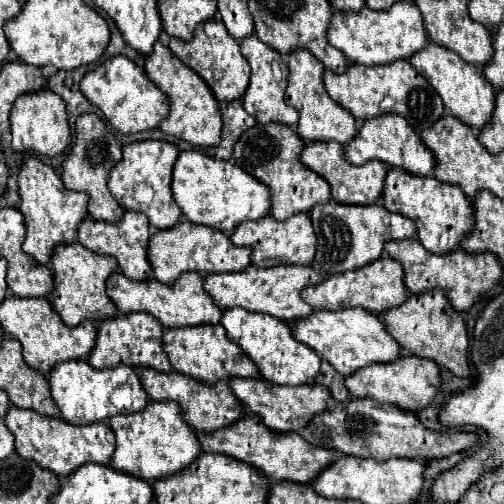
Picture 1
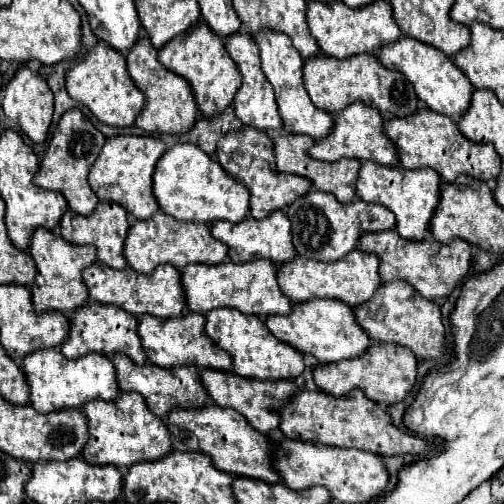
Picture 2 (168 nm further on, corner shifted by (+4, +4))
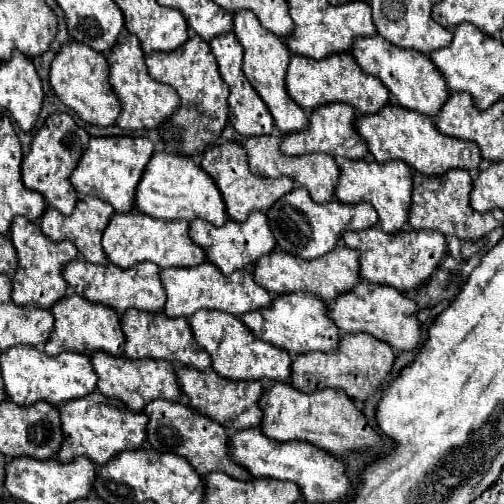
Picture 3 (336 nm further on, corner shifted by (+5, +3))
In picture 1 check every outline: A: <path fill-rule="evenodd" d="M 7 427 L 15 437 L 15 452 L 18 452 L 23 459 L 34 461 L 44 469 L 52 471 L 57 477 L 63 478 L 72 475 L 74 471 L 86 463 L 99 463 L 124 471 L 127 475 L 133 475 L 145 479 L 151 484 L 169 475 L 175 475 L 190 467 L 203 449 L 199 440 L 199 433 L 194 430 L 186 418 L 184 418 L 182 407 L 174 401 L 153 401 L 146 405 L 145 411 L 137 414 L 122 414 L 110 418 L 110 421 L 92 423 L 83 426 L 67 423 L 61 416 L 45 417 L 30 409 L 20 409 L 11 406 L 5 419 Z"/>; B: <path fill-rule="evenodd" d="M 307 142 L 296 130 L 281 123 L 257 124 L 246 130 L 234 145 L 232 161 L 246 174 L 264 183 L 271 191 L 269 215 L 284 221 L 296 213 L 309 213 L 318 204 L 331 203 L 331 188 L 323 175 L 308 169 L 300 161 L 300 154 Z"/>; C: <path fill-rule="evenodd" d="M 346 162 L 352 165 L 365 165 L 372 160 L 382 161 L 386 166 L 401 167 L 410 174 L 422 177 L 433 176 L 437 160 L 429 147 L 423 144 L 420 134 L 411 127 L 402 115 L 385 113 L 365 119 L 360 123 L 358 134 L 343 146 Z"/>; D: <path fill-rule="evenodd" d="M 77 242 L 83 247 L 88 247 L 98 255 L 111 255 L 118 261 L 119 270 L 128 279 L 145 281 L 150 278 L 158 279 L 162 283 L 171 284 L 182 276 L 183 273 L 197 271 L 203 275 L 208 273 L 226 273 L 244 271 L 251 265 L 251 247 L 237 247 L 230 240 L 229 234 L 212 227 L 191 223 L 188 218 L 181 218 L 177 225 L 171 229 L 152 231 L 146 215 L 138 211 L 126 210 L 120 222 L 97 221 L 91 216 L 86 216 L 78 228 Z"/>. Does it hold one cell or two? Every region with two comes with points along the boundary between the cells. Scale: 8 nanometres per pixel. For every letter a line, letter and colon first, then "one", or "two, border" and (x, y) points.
A: two, border (107, 422), (115, 438), (115, 446), (109, 465)
B: one
C: one
D: two, border (152, 231), (149, 236), (147, 251), (153, 277)

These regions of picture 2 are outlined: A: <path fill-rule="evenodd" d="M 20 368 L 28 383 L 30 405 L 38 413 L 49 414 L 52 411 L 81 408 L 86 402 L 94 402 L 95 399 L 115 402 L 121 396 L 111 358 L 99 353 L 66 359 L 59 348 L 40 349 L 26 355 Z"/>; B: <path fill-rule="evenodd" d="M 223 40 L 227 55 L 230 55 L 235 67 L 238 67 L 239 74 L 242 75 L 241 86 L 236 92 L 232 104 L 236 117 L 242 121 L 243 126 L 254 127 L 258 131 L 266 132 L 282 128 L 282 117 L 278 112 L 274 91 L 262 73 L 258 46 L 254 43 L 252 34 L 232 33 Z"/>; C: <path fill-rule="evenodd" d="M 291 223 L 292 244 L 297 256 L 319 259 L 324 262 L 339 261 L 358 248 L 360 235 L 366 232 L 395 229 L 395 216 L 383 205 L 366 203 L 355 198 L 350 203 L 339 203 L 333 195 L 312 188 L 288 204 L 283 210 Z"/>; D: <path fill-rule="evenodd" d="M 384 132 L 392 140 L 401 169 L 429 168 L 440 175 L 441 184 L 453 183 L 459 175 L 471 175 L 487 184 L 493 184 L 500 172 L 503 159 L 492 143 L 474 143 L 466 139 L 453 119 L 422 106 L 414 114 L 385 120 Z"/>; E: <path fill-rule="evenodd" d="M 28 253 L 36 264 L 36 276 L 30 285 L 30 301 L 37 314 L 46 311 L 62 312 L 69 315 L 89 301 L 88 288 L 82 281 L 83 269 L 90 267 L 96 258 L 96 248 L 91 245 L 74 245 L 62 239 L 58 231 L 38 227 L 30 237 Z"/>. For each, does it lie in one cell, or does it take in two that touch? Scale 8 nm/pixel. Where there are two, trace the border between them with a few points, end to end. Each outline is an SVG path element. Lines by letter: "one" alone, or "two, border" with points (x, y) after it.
A: one
B: one
C: one
D: one
E: one

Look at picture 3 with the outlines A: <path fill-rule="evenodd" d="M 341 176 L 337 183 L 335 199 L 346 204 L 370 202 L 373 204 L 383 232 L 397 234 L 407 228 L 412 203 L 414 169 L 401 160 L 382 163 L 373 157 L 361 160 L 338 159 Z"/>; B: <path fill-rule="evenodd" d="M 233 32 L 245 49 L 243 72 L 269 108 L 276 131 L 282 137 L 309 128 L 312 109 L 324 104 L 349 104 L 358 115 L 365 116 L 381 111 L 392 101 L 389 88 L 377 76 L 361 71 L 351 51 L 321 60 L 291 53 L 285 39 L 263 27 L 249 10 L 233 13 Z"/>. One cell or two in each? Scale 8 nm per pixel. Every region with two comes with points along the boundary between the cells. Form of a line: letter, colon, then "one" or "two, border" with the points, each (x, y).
A: one
B: two, border (292, 53), (285, 74), (285, 87), (288, 95), (309, 113)

